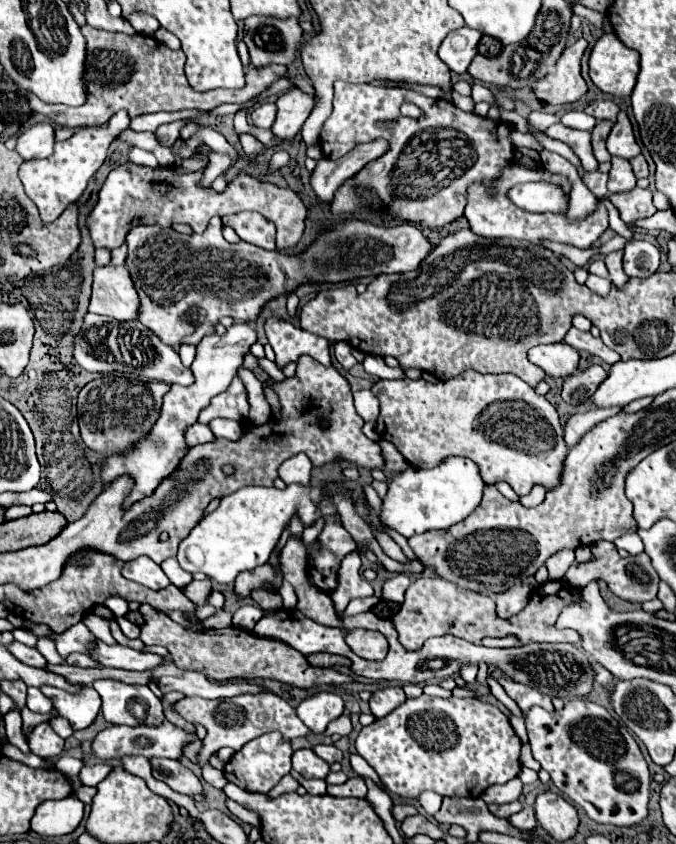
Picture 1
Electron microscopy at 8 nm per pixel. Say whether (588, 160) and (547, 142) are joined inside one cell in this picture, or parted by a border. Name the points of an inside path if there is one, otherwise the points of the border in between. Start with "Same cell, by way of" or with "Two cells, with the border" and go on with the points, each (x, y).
Two cells, with the border (542, 131), (547, 136), (560, 140), (570, 146), (572, 151), (580, 158), (586, 172)

